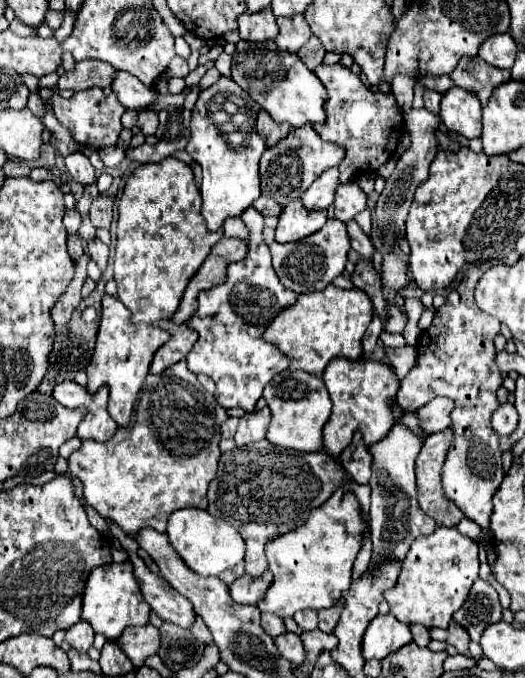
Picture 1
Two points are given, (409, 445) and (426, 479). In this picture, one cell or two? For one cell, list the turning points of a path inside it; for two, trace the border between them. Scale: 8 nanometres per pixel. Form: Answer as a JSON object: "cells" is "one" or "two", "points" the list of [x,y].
{"cells":"two","points":[[422,443],[415,467],[418,501],[421,510],[435,521],[437,527]]}

